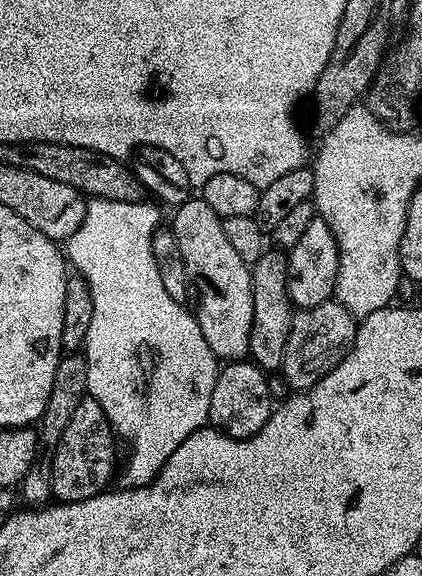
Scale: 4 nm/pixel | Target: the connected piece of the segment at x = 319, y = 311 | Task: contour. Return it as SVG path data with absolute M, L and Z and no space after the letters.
M335 301L297 310L292 317L282 368L282 376L292 386L291 390L296 393L311 391L314 384L326 377L326 373L333 371L354 345L357 326L352 314Z

